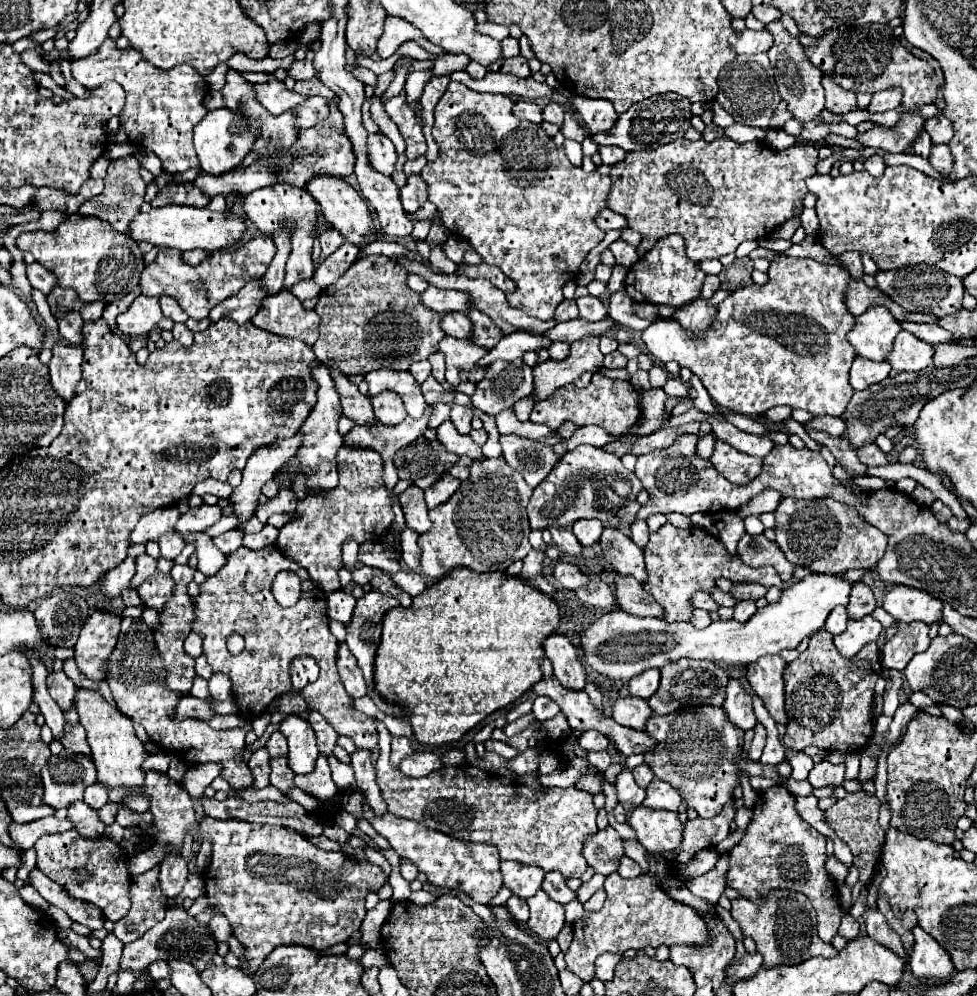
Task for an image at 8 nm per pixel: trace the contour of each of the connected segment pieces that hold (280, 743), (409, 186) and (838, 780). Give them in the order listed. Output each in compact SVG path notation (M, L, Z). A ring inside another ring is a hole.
M278 730L278 732L274 732L272 736L270 736L270 740L268 740L268 744L266 744L266 748L268 748L268 752L270 752L270 756L280 756L280 754L286 754L286 738L282 736L282 732Z
M420 174L408 176L406 186L400 188L400 200L408 214L420 210L420 206L428 200L428 184L422 180Z
M822 760L820 764L816 764L808 776L808 782L814 788L822 788L822 786L840 786L844 780L844 764L830 764L826 760Z

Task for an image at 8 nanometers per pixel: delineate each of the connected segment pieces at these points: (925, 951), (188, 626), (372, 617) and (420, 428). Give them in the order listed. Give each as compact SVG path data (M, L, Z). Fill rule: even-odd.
M920 926L912 930L914 948L910 954L910 970L916 978L948 978L954 970L950 954Z
M176 564L172 568L172 572L170 572L170 578L174 582L174 596L166 602L164 610L158 612L160 626L154 630L154 642L156 642L158 652L162 654L162 662L164 662L164 668L166 668L166 686L170 690L174 690L174 692L188 694L190 688L192 688L194 676L196 676L196 672L194 672L194 658L184 652L184 640L192 632L192 624L194 624L194 618L196 618L194 602L188 596L188 590L186 590L188 584L194 578L194 570L188 564L184 564L184 566Z
M366 592L362 598L356 600L356 608L354 608L354 616L352 616L352 622L346 626L346 644L350 648L350 652L356 656L358 660L358 666L362 668L364 672L364 678L366 678L366 686L368 686L368 696L374 700L374 704L384 710L386 714L392 714L392 716L398 716L400 720L406 722L406 714L402 714L404 710L400 710L400 706L394 706L394 704L386 704L378 694L374 694L374 654L376 654L376 648L378 648L378 642L380 642L380 632L382 632L382 618L384 614L398 606L398 600L392 598L392 596L386 596L382 592Z
M430 406L426 408L426 414L424 414L422 418L418 418L418 420L408 416L408 418L406 418L404 422L400 422L398 426L386 426L386 424L374 420L374 422L370 422L370 426L354 426L354 428L344 436L344 446L350 446L350 448L368 448L368 450L380 452L380 456L382 456L382 460L384 460L384 466L386 466L386 486L388 486L388 493L392 500L392 509L395 514L392 526L398 530L398 537L402 533L402 530L406 528L406 522L399 500L393 495L394 484L398 482L398 476L396 476L394 464L392 464L392 458L394 458L396 450L400 450L402 446L408 446L410 442L414 442L418 436L424 434L424 430L426 430L426 426L428 426L428 416L430 416Z

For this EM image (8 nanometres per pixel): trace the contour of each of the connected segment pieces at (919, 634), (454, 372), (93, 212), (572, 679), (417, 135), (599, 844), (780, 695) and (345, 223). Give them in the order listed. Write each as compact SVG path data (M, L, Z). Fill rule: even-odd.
M924 622L898 624L896 634L886 642L886 650L880 650L882 664L888 668L904 670L910 658L918 652L924 652L930 646L928 626Z
M446 336L438 350L446 356L446 382L456 386L458 384L458 370L464 370L468 374L470 382L480 382L486 374L486 366L478 364L482 356L486 356L486 348L476 346L472 342L466 340L458 340L458 338L450 338Z
M128 156L128 158L118 158L118 160L112 160L110 166L108 166L108 174L104 178L104 192L96 198L90 198L86 200L82 206L80 206L80 214L82 216L96 216L96 218L102 218L106 222L110 222L114 226L114 230L118 232L128 232L130 228L130 222L132 218L136 218L136 214L140 212L140 206L144 202L144 194L146 194L146 182L140 178L138 174L140 170L140 164L134 156Z
M554 632L544 642L544 652L552 660L554 676L562 682L562 686L572 690L582 690L586 682L586 672L582 662L578 660L576 646L568 636Z
M400 92L394 98L388 98L384 102L386 114L392 118L392 122L398 126L404 142L406 142L406 158L414 160L418 156L426 154L426 140L420 126L420 116L416 114L416 108L406 102L406 92Z
M612 826L590 836L584 844L584 858L588 866L602 876L616 872L622 856L624 856L622 838Z
M780 656L760 658L758 662L748 664L748 682L752 690L760 696L766 710L778 724L786 724L788 716L784 710L784 678L782 672L786 662Z
M314 176L308 182L306 190L318 202L320 212L324 214L324 218L332 224L332 228L336 228L344 236L346 242L350 242L354 246L360 246L362 242L374 242L374 240L378 240L378 234L374 230L372 216L368 212L366 202L358 194L358 190L354 190L350 184L346 184L346 180L334 178L334 176Z

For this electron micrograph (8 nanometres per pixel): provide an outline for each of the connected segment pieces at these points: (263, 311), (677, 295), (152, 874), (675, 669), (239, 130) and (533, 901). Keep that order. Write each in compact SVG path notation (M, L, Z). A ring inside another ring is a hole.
M290 290L268 296L260 306L258 316L252 318L252 324L258 328L278 336L298 338L308 346L314 346L318 340L318 322L318 314L306 310Z
M670 234L654 244L646 256L642 256L630 270L624 282L624 288L628 296L634 302L646 302L646 304L658 304L658 306L672 306L680 308L684 304L694 302L700 296L704 272L698 268L696 262L686 258L684 252L684 238L678 234Z
M154 866L152 870L134 878L130 886L132 908L120 922L114 924L114 936L124 944L138 940L146 930L154 928L166 914L168 898L158 886L158 870L160 866Z
M682 658L678 662L668 662L666 666L662 666L660 674L662 674L660 688L648 700L650 708L658 716L680 710L682 706L704 706L704 704L722 706L724 704L728 674L716 662L690 662L690 660Z
M226 108L208 112L206 118L194 128L194 148L200 158L200 168L212 176L234 170L252 152L252 146L258 140L258 130L258 122L248 122L244 114L230 112Z
M538 890L532 898L526 900L526 904L530 908L526 928L542 942L554 940L564 926L564 906L546 898L544 890Z

